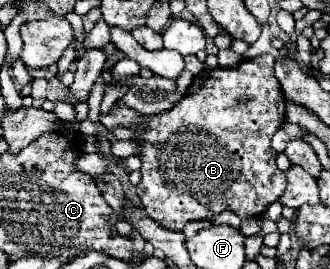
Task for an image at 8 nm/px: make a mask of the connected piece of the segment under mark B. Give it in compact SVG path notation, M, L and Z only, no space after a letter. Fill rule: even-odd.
M259 55L231 69L205 69L193 79L179 105L131 127L133 131L143 131L135 135L141 141L141 183L137 185L137 195L151 219L171 231L181 231L189 221L213 219L221 211L233 211L241 219L261 215L283 195L287 177L275 165L277 153L271 149L271 137L285 123L285 99L275 79L273 63L273 55ZM239 97L247 97L249 101L239 103Z

